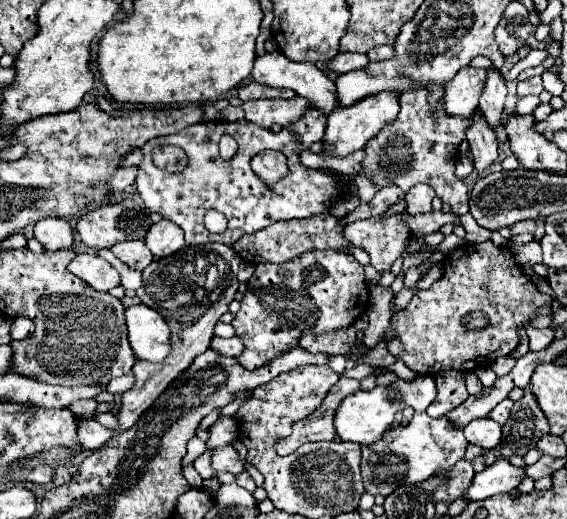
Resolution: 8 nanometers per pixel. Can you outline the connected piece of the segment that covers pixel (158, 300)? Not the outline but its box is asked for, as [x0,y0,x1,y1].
[79,244,241,450]

